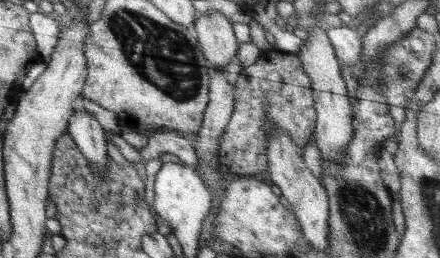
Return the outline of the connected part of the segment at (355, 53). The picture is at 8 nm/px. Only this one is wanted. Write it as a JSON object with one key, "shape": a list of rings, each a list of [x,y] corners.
{"shape":[[[344,23],[339,28],[328,30],[326,33],[339,61],[341,76],[345,81],[348,97],[351,99],[351,106],[353,106],[358,82],[350,68],[361,61],[362,37],[357,33],[357,29],[351,29]]]}

